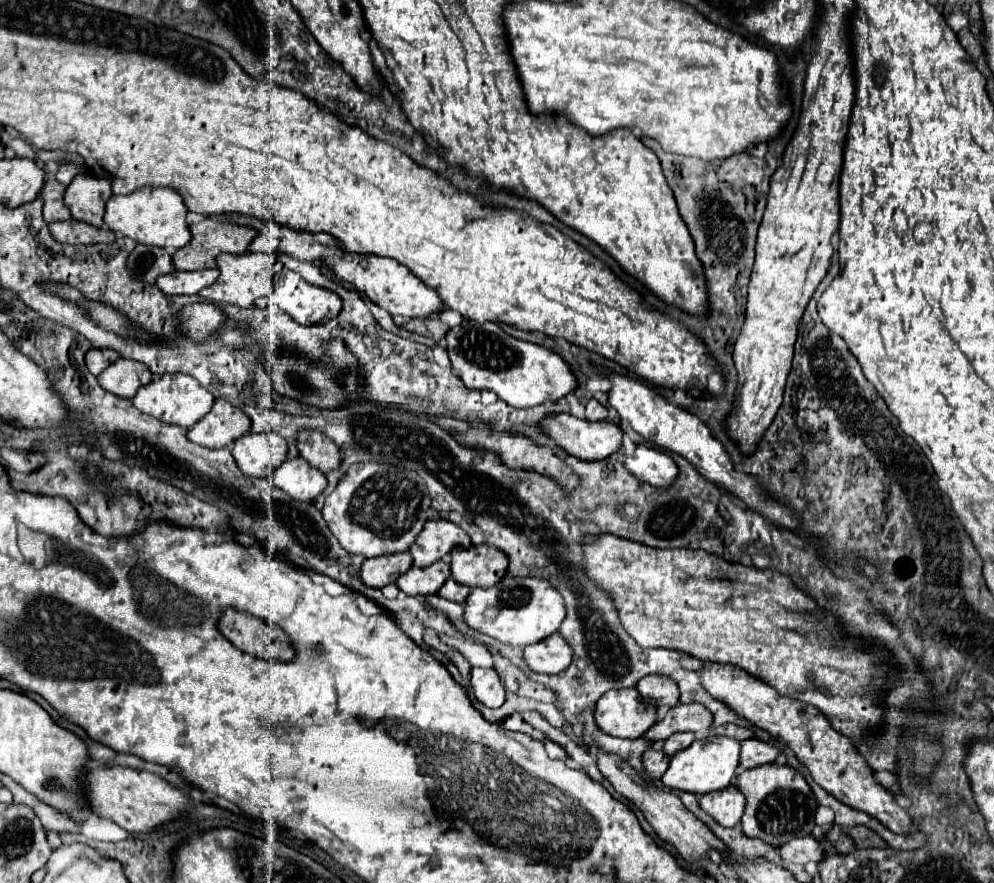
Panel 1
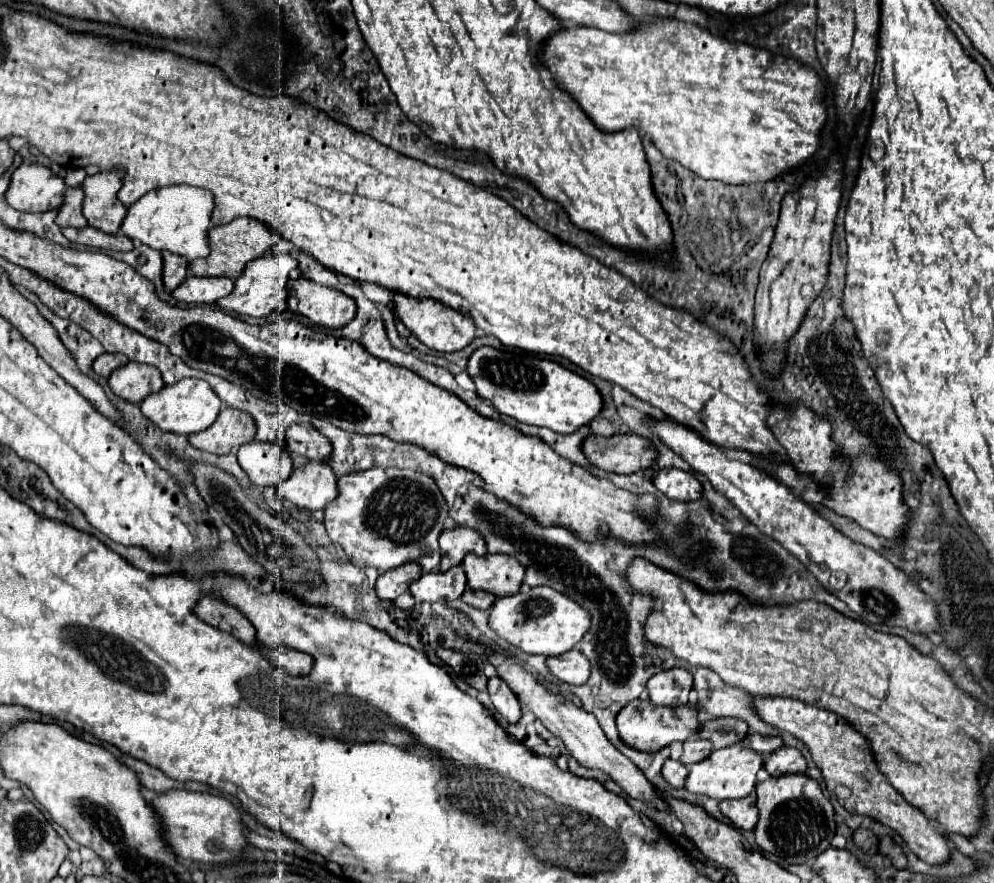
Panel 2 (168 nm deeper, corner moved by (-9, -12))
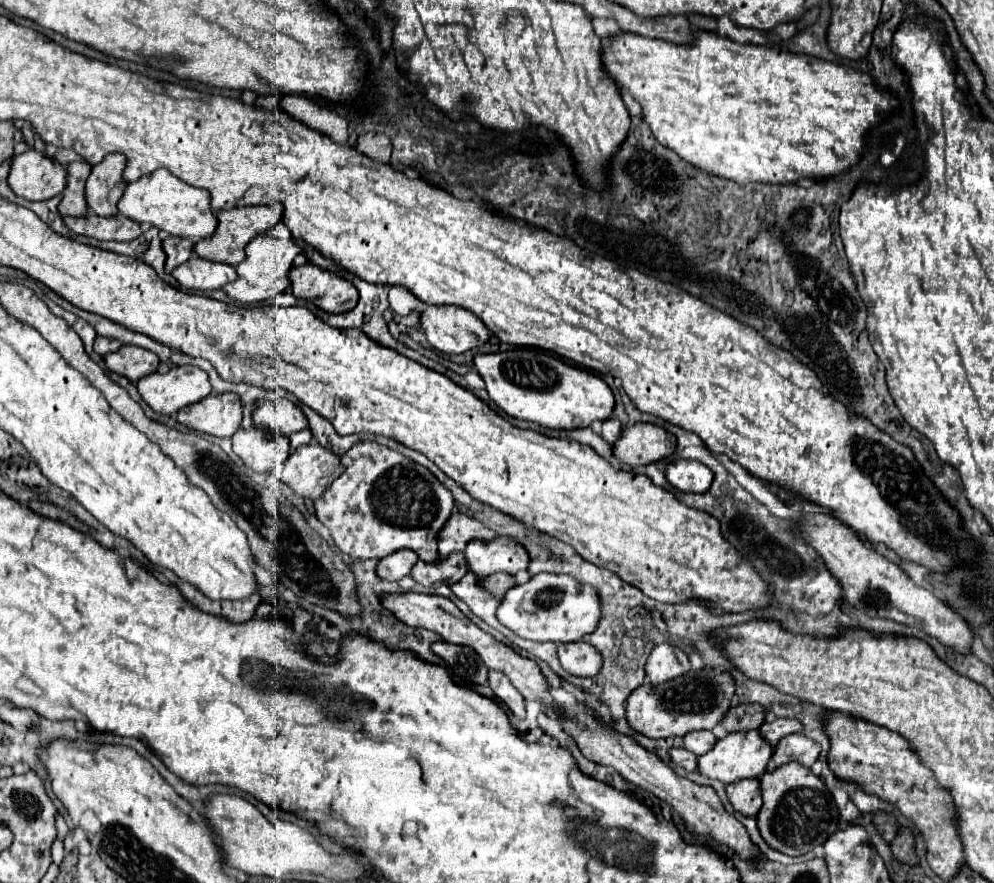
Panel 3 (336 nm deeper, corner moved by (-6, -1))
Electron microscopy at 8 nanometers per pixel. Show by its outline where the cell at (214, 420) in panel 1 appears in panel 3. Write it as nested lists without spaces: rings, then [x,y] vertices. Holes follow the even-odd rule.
[[[218,394],[218,396],[208,396],[206,400],[200,400],[198,404],[192,404],[190,408],[182,408],[178,412],[176,420],[196,432],[204,432],[210,436],[220,436],[220,438],[230,438],[242,424],[242,400],[236,394]]]

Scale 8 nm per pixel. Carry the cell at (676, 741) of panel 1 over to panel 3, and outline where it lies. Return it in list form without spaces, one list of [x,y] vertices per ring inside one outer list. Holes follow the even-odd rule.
[[[698,730],[698,732],[688,732],[684,736],[684,746],[686,750],[694,752],[696,756],[702,756],[702,752],[708,752],[716,744],[716,736],[710,730]]]

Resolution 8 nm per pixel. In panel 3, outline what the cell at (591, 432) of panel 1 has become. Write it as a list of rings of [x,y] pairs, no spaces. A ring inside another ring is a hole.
[[[636,422],[622,430],[620,438],[614,442],[616,460],[630,466],[646,466],[656,460],[668,458],[676,448],[674,434],[660,426]]]

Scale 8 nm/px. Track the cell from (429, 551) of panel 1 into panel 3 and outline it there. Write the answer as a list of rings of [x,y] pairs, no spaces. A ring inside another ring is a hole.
[[[460,512],[452,514],[438,536],[440,558],[446,558],[452,552],[462,552],[464,546],[474,538],[494,540],[496,534],[490,528],[486,528],[480,520],[474,520],[472,516],[466,516]]]

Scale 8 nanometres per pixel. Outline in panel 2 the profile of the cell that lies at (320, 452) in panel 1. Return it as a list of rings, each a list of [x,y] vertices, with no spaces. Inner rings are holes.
[[[293,423],[283,433],[285,449],[291,455],[303,455],[309,461],[323,461],[331,453],[331,443],[311,423]]]

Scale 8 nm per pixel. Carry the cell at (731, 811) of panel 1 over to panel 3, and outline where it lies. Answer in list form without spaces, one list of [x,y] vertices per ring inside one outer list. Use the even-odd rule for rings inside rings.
[[[756,778],[740,780],[740,782],[726,786],[726,794],[728,794],[728,800],[734,806],[734,810],[740,812],[742,816],[756,816],[762,806],[760,784]]]

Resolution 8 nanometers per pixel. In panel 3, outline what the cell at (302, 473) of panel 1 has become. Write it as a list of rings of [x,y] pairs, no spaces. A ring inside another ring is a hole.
[[[308,444],[296,448],[288,456],[284,462],[282,482],[288,484],[298,496],[314,500],[328,490],[340,472],[342,464],[334,452],[318,444]]]

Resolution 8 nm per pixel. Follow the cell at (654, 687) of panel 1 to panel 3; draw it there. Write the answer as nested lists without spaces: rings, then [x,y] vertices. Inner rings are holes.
[[[658,644],[646,662],[646,676],[654,686],[674,680],[688,670],[688,656],[672,644]]]

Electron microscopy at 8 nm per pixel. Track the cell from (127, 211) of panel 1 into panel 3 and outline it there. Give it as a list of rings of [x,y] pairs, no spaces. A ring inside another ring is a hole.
[[[166,168],[156,170],[148,176],[142,176],[140,180],[132,182],[122,200],[118,202],[118,210],[138,222],[138,224],[152,224],[158,230],[168,232],[170,236],[180,236],[180,238],[188,238],[192,242],[200,242],[204,238],[210,238],[212,232],[216,230],[216,214],[210,208],[210,194],[202,188],[194,188],[190,184],[186,184],[184,180],[176,178],[172,172],[168,172]]]

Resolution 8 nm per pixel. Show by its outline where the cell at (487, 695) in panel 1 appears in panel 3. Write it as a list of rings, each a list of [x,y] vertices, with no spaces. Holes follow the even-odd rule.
[[[490,670],[488,672],[488,684],[492,688],[492,692],[512,710],[512,714],[516,718],[526,718],[526,710],[524,710],[524,698],[522,694],[514,688],[514,684],[506,678],[506,674],[498,672],[498,670]]]

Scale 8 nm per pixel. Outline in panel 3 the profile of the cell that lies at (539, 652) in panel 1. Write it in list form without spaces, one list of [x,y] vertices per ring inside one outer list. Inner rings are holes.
[[[570,642],[558,646],[562,668],[574,676],[594,676],[602,666],[602,656],[586,642]]]

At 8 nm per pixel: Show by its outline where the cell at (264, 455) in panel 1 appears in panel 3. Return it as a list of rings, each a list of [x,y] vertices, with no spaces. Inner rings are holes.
[[[240,428],[232,436],[234,452],[254,472],[272,472],[284,464],[290,454],[290,440],[286,436],[270,436],[260,428]]]

